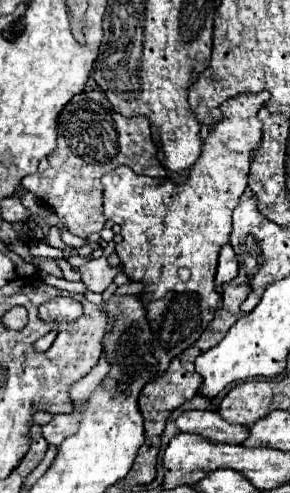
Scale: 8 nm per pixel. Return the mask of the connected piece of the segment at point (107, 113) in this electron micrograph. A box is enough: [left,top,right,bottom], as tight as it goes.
[21,90,167,238]

